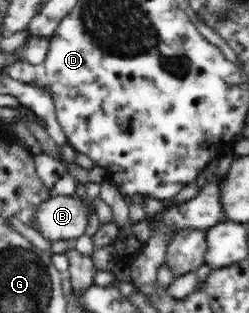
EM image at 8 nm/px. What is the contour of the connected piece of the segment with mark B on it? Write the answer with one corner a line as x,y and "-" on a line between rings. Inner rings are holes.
51,195
36,207
32,227
51,242
60,239
75,241
84,234
88,213
93,208
88,207
89,202
74,196

